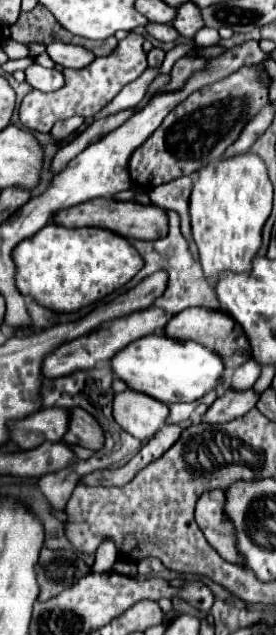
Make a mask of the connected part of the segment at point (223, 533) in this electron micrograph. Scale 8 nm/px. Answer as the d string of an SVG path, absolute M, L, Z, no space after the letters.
M223 489L207 491L199 497L195 507L195 521L201 527L207 543L229 563L237 563L239 555L235 553L235 541L233 541L233 527L221 519L223 515L223 501L225 493Z

